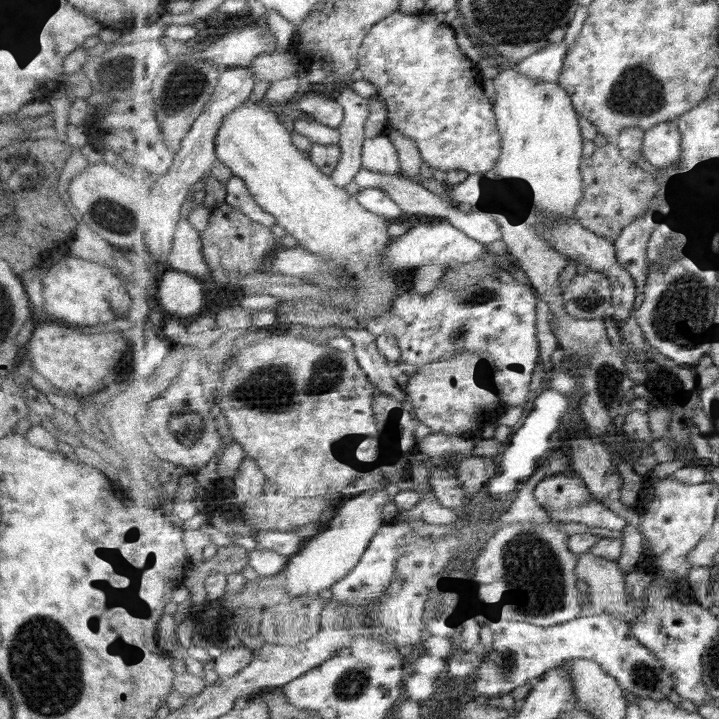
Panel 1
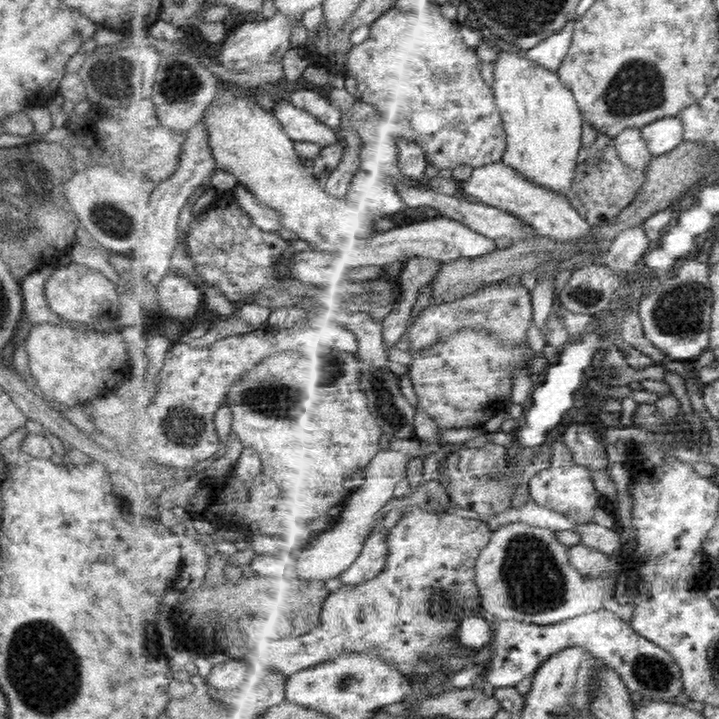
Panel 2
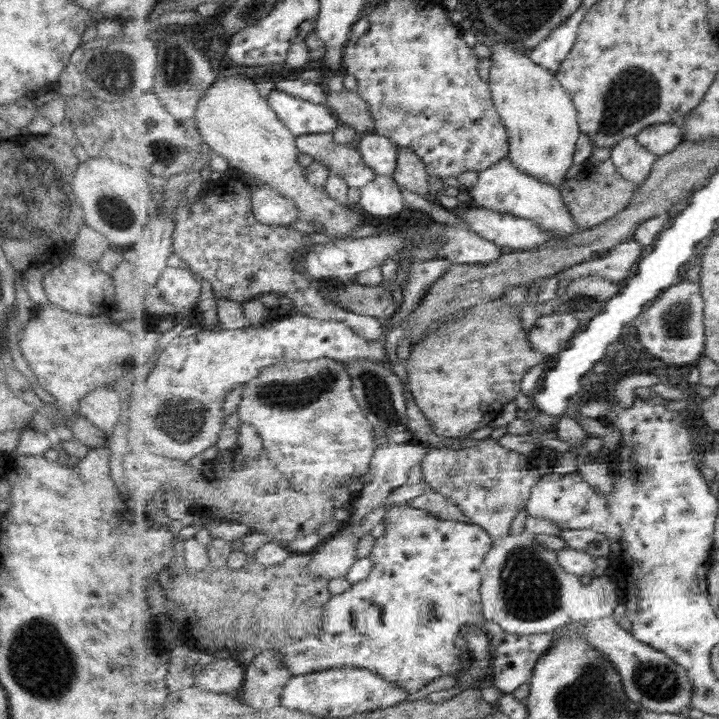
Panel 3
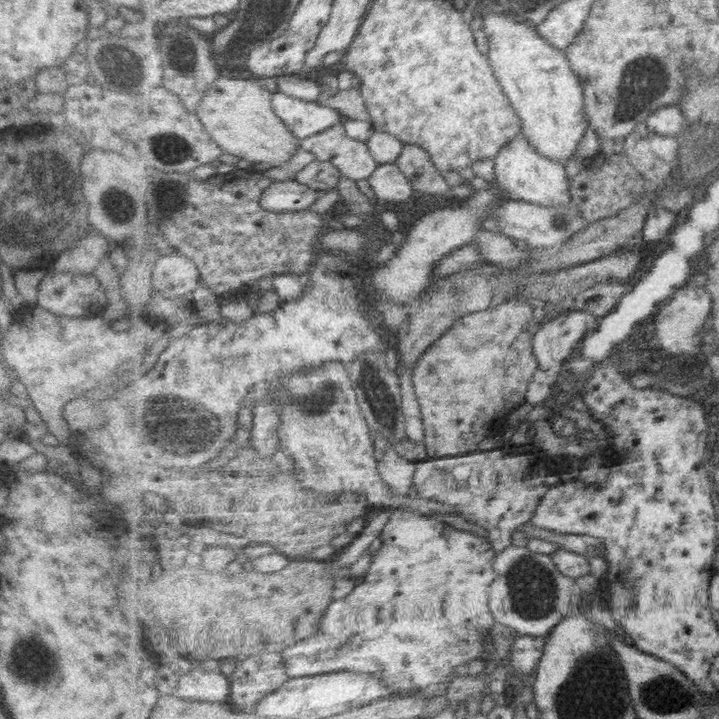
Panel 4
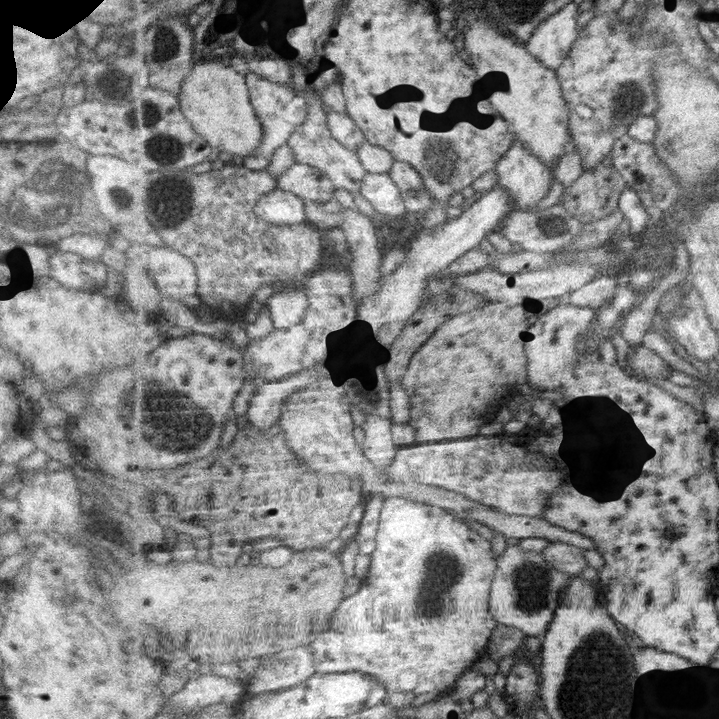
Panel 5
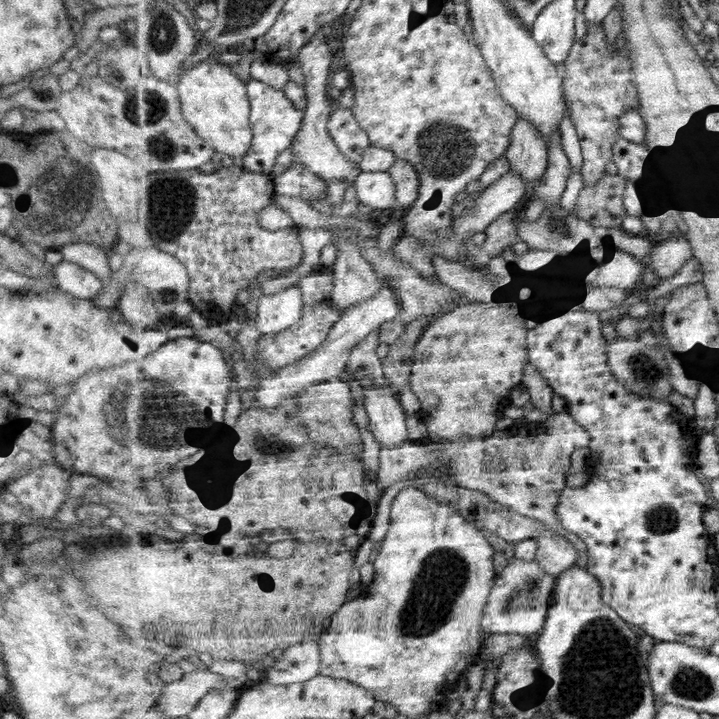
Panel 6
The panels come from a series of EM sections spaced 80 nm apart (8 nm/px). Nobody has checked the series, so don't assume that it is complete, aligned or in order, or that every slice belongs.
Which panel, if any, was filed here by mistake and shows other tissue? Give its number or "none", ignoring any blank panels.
none

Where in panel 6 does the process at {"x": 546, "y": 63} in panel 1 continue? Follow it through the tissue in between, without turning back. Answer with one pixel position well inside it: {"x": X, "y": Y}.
{"x": 555, "y": 30}

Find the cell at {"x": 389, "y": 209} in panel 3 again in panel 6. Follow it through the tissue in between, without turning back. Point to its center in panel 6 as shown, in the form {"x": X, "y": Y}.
{"x": 375, "y": 187}

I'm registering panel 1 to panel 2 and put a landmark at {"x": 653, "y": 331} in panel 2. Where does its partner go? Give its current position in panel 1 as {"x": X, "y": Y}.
{"x": 652, "y": 336}

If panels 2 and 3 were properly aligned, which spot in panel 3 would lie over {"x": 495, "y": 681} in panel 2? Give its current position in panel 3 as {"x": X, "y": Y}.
{"x": 494, "y": 686}

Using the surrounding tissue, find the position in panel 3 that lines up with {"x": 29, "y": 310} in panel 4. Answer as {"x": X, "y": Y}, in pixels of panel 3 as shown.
{"x": 36, "y": 302}

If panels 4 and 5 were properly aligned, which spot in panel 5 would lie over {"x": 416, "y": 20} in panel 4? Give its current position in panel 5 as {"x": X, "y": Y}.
{"x": 402, "y": 32}

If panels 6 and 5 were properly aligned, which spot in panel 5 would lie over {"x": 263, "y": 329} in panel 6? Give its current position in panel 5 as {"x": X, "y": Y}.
{"x": 273, "y": 330}

